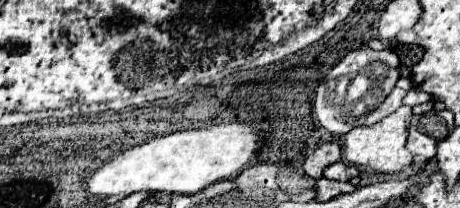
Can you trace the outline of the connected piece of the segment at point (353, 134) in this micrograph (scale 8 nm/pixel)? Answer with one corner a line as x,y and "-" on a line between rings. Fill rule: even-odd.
400,106
394,114
386,116
384,120
376,122
374,126
360,126
346,134
344,140
344,154
350,164
356,166
368,166
382,174
392,174
408,168
414,162
414,156
410,150
406,150
406,138
408,138
408,124
412,118
410,106

